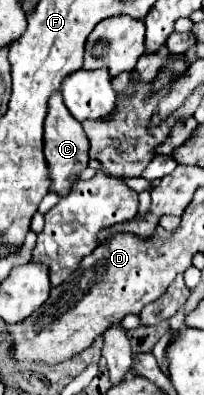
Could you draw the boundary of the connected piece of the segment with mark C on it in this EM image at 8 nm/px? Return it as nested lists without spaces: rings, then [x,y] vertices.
[[[54,92],[48,102],[48,114],[44,120],[44,154],[46,154],[46,162],[50,166],[50,174],[52,174],[50,192],[66,196],[70,192],[70,186],[74,184],[74,180],[78,180],[78,176],[82,174],[82,170],[88,164],[88,138],[82,130],[82,124],[78,120],[74,120],[72,114],[66,110],[60,92]]]

